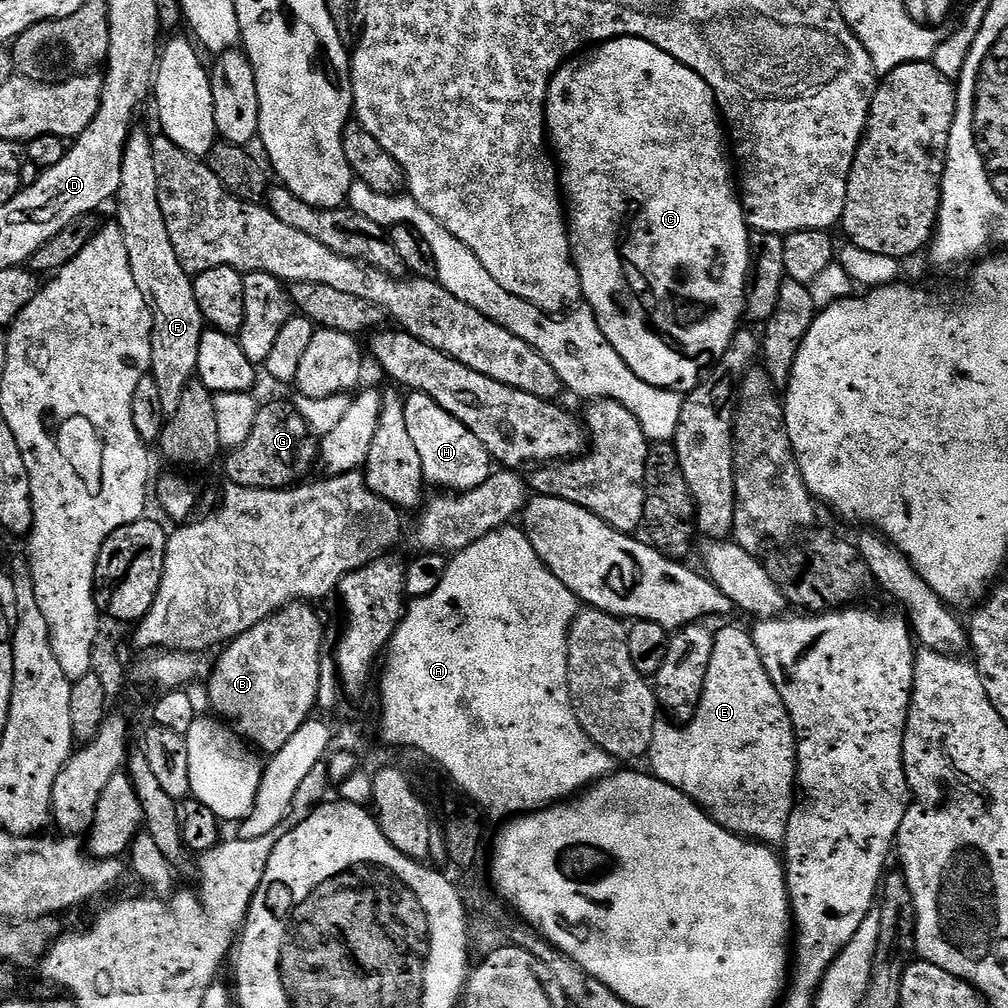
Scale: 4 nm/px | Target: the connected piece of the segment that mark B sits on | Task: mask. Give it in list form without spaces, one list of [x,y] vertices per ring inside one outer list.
[[[308,602],[288,604],[284,608],[279,608],[270,618],[258,622],[258,626],[246,630],[246,634],[242,634],[236,640],[231,641],[231,643],[223,649],[225,652],[217,658],[216,669],[213,670],[212,677],[208,680],[208,700],[212,703],[213,708],[211,708],[211,711],[215,713],[219,719],[231,725],[239,736],[243,736],[253,749],[259,750],[261,753],[266,752],[266,754],[273,754],[282,750],[282,746],[286,745],[286,742],[297,733],[298,728],[302,726],[303,723],[313,719],[315,712],[312,711],[317,711],[320,698],[320,665],[322,663],[320,650],[322,648],[322,624],[320,622],[319,614],[312,608],[315,607]]]

